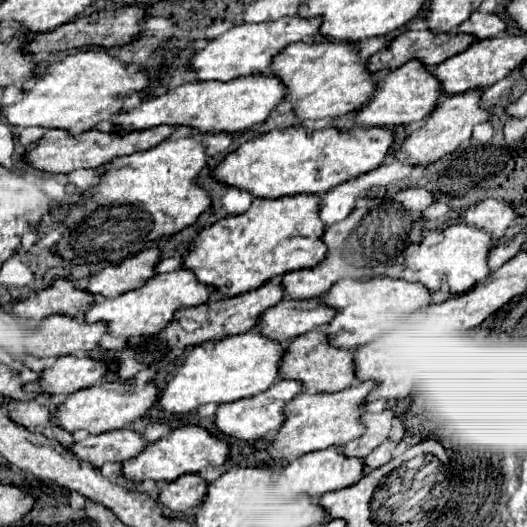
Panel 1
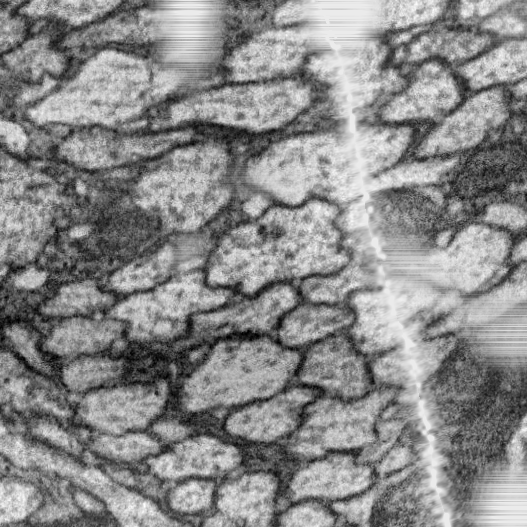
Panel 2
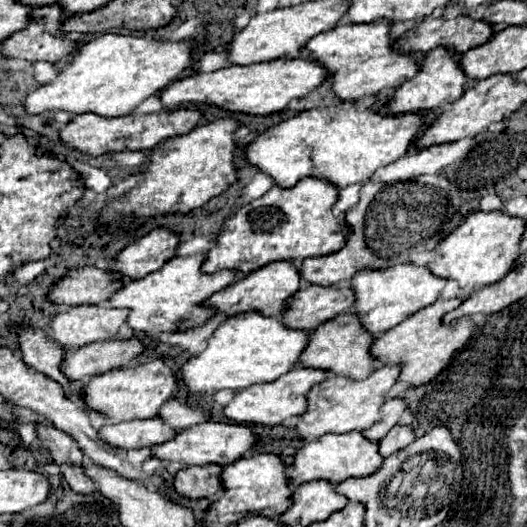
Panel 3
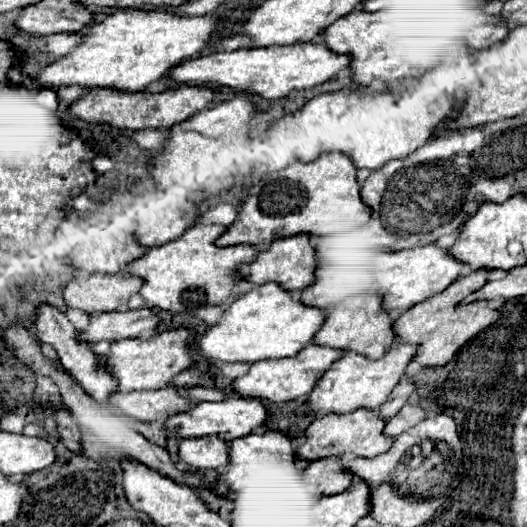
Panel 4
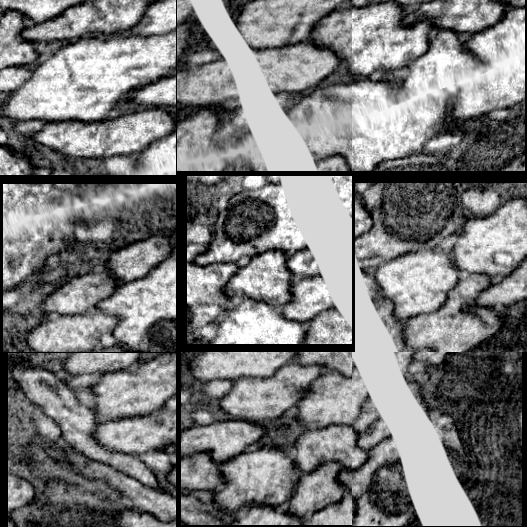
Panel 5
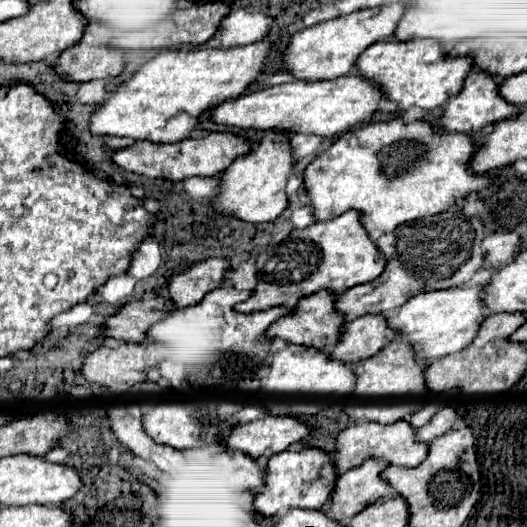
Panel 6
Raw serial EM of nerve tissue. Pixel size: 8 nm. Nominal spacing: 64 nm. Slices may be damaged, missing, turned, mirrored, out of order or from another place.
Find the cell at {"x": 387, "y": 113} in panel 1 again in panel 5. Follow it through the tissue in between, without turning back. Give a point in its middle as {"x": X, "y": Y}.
{"x": 446, "y": 63}

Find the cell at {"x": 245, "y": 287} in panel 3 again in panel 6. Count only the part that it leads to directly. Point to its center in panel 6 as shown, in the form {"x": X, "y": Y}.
{"x": 315, "y": 323}

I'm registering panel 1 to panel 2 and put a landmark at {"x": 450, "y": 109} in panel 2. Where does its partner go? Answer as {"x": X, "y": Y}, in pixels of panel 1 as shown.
{"x": 441, "y": 106}

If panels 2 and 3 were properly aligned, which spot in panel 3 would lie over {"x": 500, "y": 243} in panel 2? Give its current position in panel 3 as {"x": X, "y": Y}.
{"x": 495, "y": 236}

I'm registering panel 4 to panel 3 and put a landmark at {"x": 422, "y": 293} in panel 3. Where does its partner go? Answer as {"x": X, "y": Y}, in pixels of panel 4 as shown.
{"x": 428, "y": 280}

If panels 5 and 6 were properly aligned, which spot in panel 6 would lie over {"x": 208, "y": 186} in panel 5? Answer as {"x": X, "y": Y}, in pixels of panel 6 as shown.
{"x": 244, "y": 231}

